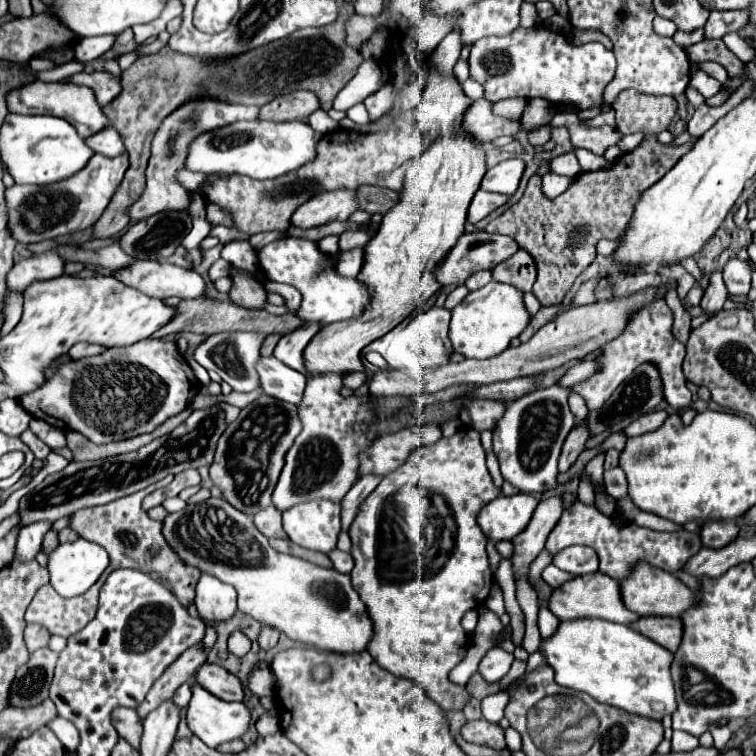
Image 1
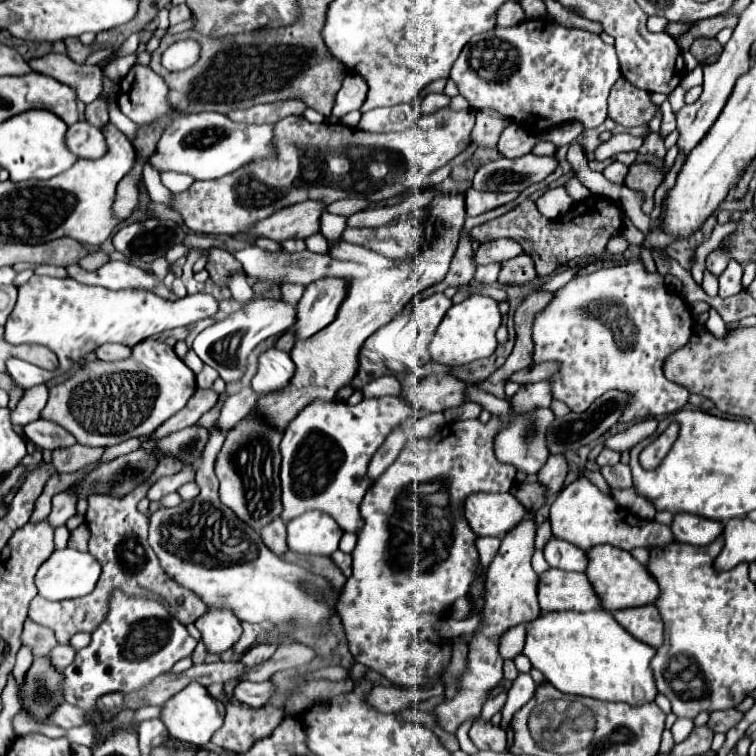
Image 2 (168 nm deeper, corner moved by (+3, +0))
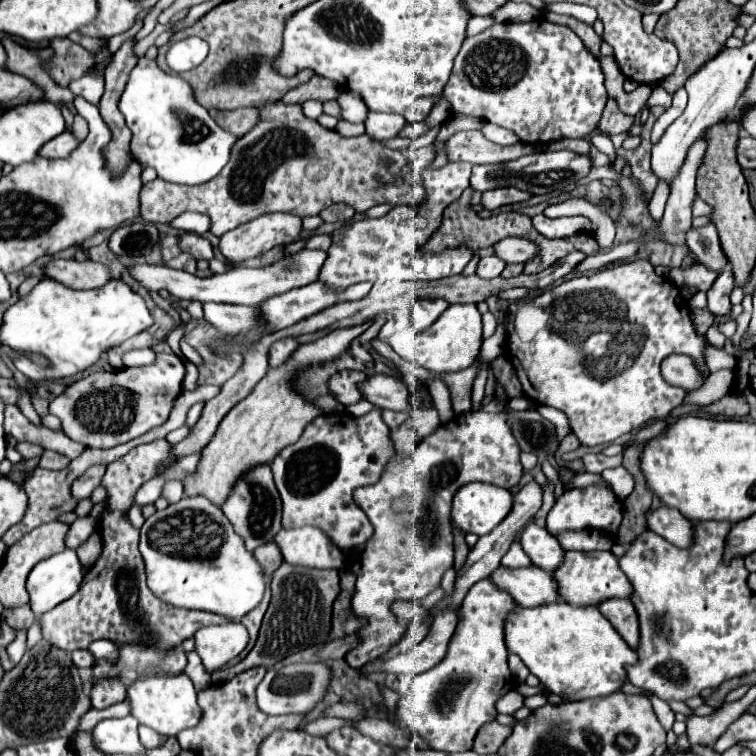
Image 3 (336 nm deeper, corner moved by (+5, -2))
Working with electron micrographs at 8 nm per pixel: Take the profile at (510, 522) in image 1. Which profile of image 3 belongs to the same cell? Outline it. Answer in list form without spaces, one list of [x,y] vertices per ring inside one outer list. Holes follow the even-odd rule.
[[[466,483],[452,499],[452,521],[464,533],[490,533],[512,509],[512,493],[492,483]]]

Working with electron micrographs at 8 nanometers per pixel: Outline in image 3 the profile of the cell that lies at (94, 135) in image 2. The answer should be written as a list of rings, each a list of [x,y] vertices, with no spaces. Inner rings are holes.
[[[64,131],[60,135],[56,135],[54,139],[50,139],[50,143],[44,143],[40,149],[40,157],[46,159],[56,159],[56,157],[68,157],[80,143],[74,139],[74,135],[70,131]]]

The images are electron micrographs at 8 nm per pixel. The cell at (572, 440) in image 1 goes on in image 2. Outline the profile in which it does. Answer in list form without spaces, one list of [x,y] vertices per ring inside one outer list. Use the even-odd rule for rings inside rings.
[[[562,453],[550,455],[542,473],[538,473],[538,481],[548,487],[548,495],[556,495],[564,487],[564,479],[568,475],[568,461]]]

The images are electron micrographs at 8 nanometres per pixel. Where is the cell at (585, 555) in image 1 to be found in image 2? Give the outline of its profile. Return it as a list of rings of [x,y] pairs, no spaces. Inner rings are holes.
[[[556,537],[544,547],[544,557],[550,567],[562,571],[586,571],[588,567],[588,553],[584,549]]]

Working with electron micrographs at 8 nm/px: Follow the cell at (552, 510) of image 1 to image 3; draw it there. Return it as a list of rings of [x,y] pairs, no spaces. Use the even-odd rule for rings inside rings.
[[[490,577],[476,583],[456,611],[458,623],[446,657],[430,671],[414,677],[410,689],[396,705],[396,719],[402,729],[424,739],[436,751],[470,751],[478,729],[496,719],[496,701],[512,689],[508,649],[504,647],[504,615],[516,603],[492,587]]]

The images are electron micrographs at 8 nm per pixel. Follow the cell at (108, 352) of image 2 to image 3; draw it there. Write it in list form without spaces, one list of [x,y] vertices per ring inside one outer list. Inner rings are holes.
[[[136,349],[124,355],[124,365],[132,367],[132,365],[146,365],[146,363],[154,363],[156,353],[152,349]]]

